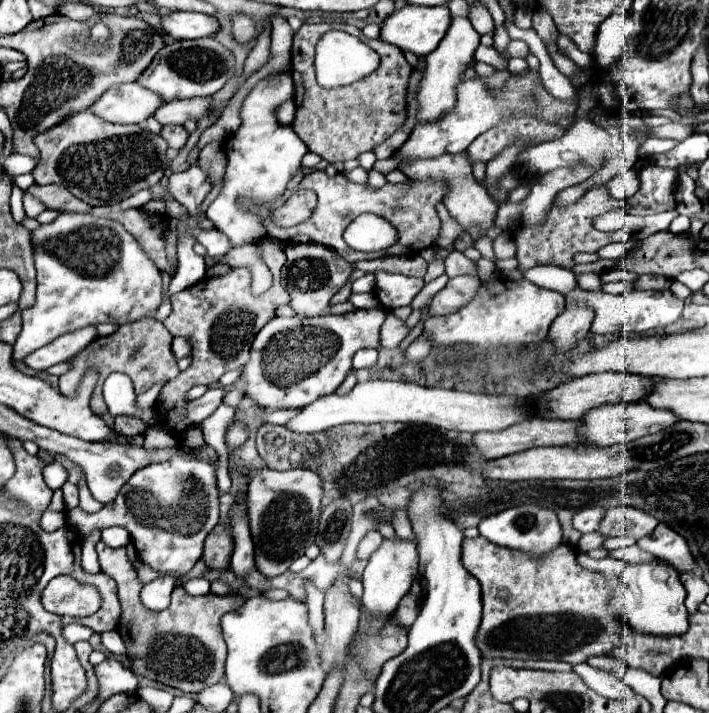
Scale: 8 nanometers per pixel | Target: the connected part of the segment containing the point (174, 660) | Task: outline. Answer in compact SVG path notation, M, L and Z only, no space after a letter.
M100 540L96 544L96 552L102 572L114 578L118 584L118 598L124 610L118 634L128 648L132 670L138 676L158 680L188 694L198 694L202 688L218 684L224 678L226 662L226 642L222 638L220 618L230 610L238 610L244 604L244 598L240 594L216 596L212 592L204 596L190 596L182 586L176 586L172 592L172 604L164 612L150 612L140 604L138 596L142 582L128 560L126 548L114 550Z

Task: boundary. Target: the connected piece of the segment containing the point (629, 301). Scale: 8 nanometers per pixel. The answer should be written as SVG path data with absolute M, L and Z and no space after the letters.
M574 288L572 292L564 294L566 308L568 306L588 306L594 310L592 320L592 334L620 334L620 332L648 332L650 328L664 328L676 320L682 318L684 300L678 300L672 296L670 290L654 292L654 290L630 290L620 296L604 294L604 292L588 292L582 288Z

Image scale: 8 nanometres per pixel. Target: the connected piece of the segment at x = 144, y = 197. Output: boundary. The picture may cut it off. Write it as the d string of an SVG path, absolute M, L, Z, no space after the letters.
M149 189L141 190L140 192L137 192L136 194L130 196L130 198L119 202L119 207L122 210L127 210L131 208L141 208L141 206L144 206L149 202L149 200L152 199L154 198Z

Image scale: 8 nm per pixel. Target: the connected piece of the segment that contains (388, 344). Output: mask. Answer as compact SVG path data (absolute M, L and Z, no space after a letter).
M388 312L388 318L380 330L380 348L396 348L404 340L404 336L406 336L404 322Z

